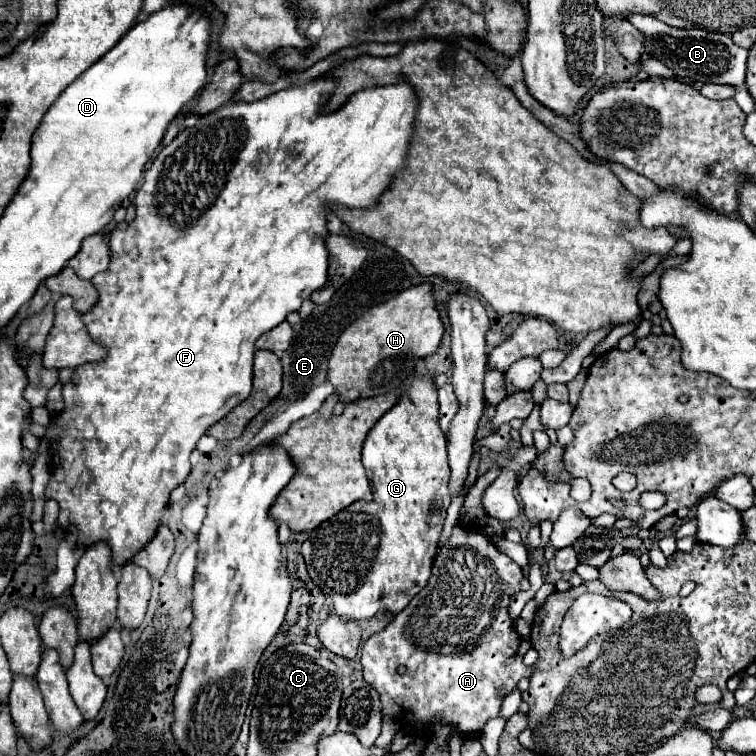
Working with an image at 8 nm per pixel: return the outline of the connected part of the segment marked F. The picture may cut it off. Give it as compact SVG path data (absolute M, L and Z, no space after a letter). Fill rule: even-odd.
M320 77L320 79L314 79L314 81L310 81L310 83L304 83L304 85L296 85L296 87L288 87L288 89L282 89L282 91L278 91L278 93L274 93L274 95L270 95L270 97L264 97L264 99L260 99L260 101L254 101L254 103L228 103L228 105L226 105L226 107L222 107L222 109L218 109L218 111L214 111L214 113L208 113L208 115L204 115L204 117L200 117L200 121L198 121L198 123L196 123L196 125L194 125L194 127L188 127L188 129L184 129L184 131L182 131L182 133L180 133L180 135L178 135L178 137L176 137L176 139L174 139L174 141L172 141L172 143L170 143L170 145L166 145L166 147L164 147L164 149L162 149L162 151L160 151L160 155L158 155L158 157L156 157L156 159L154 159L154 163L152 163L152 167L150 167L150 169L146 169L146 173L144 173L144 183L142 183L142 187L140 187L140 189L138 189L138 197L136 197L136 199L134 199L134 205L136 205L136 209L138 209L138 217L136 217L136 219L134 219L134 221L132 221L132 223L130 223L130 225L128 225L128 227L126 227L126 229L124 229L124 231L118 231L118 229L114 229L114 231L112 231L112 239L110 239L110 255L112 255L112 261L110 261L110 265L108 265L108 269L106 269L106 271L102 271L102 273L98 273L98 275L96 275L96 277L94 277L94 279L92 279L92 283L94 283L94 285L96 285L96 291L98 291L98 295L100 295L100 301L96 301L96 305L94 305L94 307L92 307L92 309L90 309L90 311L88 311L88 313L84 313L84 315L82 315L82 321L84 321L84 325L86 325L86 331L88 331L88 333L90 333L90 337L92 337L92 341L98 341L98 343L102 343L102 345L104 345L104 347L106 347L106 349L108 349L108 355L106 355L106 359L102 359L102 361L98 361L98 363L86 363L86 365L80 365L80 367L76 367L76 369L74 369L74 375L72 375L72 379L70 379L70 383L66 383L66 385L64 385L64 387L62 387L62 397L64 397L64 409L62 409L62 411L60 411L60 423L58 423L58 425L60 425L60 427L62 427L62 429L64 429L64 433L62 433L62 435L60 435L60 437L58 437L58 439L54 439L54 441L52 441L52 451L50 451L50 459L52 459L52 477L50 477L50 483L48 483L48 485L46 485L46 499L56 499L56 501L58 501L58 505L60 505L60 509L66 509L66 511L70 511L70 515L68 515L68 523L66 523L66 525L64 525L64 531L70 531L70 527L76 527L76 529L78 529L78 541L76 541L76 545L78 545L78 547L90 547L90 545L94 545L94 543L98 543L98 541L106 541L106 543L108 543L108 545L110 545L110 549L112 549L112 563L114 563L114 567L116 567L116 565L126 565L126 561L130 561L130 559L132 559L132 557L134 557L134 555L136 555L136 553L138 553L138 551L142 551L142 549L144 549L144 547L146 547L146 543L148 543L148 541L152 541L152 537L154 537L154 535L156 535L156 529L158 529L158 527L160 527L160 519L162 519L162 511L164 511L164 509L166 509L166 505L168 505L168 501L170 501L170 493L172 493L172 491L174 491L174 489L176 489L176 487L178 487L178 485L180 485L180 483L182 483L182 481L184 481L184 479L186 479L186 477L188 477L188 473L190 473L190 453L192 453L192 449L194 449L194 447L196 447L196 443L198 443L198 439L200 439L200 437L202 437L202 435L204 435L204 433L206 433L206 429L208 429L208 427L210 427L210 425L214 425L214 423L218 423L218 421L220 421L220 419L222 419L222 417L226 417L226 415L228 415L228 413L230 413L230 411L232 411L232 409L234 409L234 407L236 407L236 405L238 405L238 403L242 403L242 401L244 401L244 399L246 399L246 397L248 397L248 395L250 395L250 391L252 391L252 359L254 359L254 353L256 353L256 349L254 349L254 343L256 343L256 339L258 339L258 337L260 337L260 335L262 335L262 333L266 333L266 331L270 331L270 329L274 329L274 327L276 327L276 325L280 325L280 323L282 323L282 321L284 321L284 319L286 319L286 315L288 315L288 313L292 313L292 311L298 311L298 309L300 309L300 305L302 305L302 301L304 301L304 299L308 299L308 297L310 297L310 295L312 295L312 291L316 291L316 289L320 289L320 287L322 287L322 285L324 285L324 283L326 283L326 275L328 275L328 251L326 251L326 245L324 245L324 237L326 237L326 235L328 235L328 231L326 231L326 213L328 213L328 209L326 209L326 207L328 207L328 205L332 205L332 203L340 203L340 205L346 205L346 207L372 207L372 205L376 205L376 201L378 201L378 197L380 197L380 195L382 195L382 193L384 193L384 191L386 191L386 187L388 187L388 185L390 185L390 179L392 179L392 175L394 175L394 173L396 173L396 171L398 171L398 169L400 169L400 167L402 167L402 165L404 165L404 159L406 159L406 153L408 153L408 145L410 145L410 137L412 137L412 133L414 133L414 115L416 115L416 109L418 109L418 99L416 99L416 95L414 95L414 89L412 89L412 87L410 87L410 85L408 85L408 83L398 83L398 85L388 85L388 87L372 87L372 89L364 89L364 91L360 91L360 93L354 93L354 95L352 95L352 97L350 97L350 99L348 99L348 101L346 101L346 105L342 105L342 107L340 107L340 109L338 109L338 111L334 111L334 113L328 113L328 115L324 115L324 113L322 113L322 109L324 109L324 105L326 105L326 97L328 97L328 95L330 95L330 93L332 93L332 89L334 89L334 81L328 81L328 79L324 79L324 77ZM78 457L82 457L82 459L84 459L84 473L82 473L82 475L80 475L80 479L76 479L76 459L78 459Z

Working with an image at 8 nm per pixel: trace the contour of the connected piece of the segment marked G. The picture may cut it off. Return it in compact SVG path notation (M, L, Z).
M434 375L412 377L398 405L370 429L362 463L372 483L374 499L342 509L308 533L302 555L312 581L332 599L344 619L370 619L380 609L398 613L422 591L430 577L432 557L450 505L446 435L438 425Z

